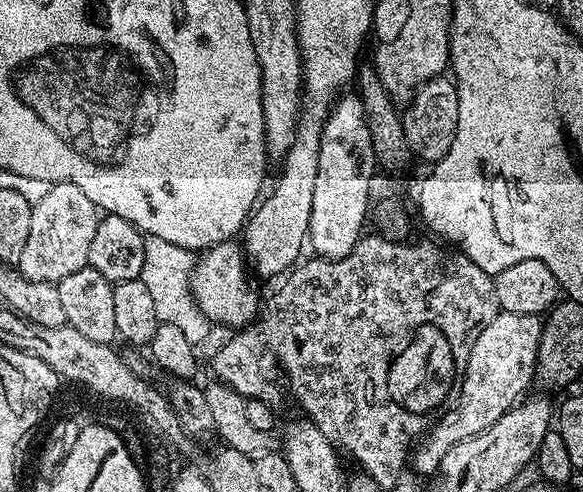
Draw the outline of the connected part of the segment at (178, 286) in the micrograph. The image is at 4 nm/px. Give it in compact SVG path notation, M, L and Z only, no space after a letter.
M144 234L145 263L141 278L145 281L149 293L153 296L153 305L157 308L160 323L177 325L182 335L190 343L202 345L207 334L213 331L213 325L201 313L197 301L191 292L191 270L195 268L196 252L185 249L181 245L173 245L173 241L164 241L162 237Z

